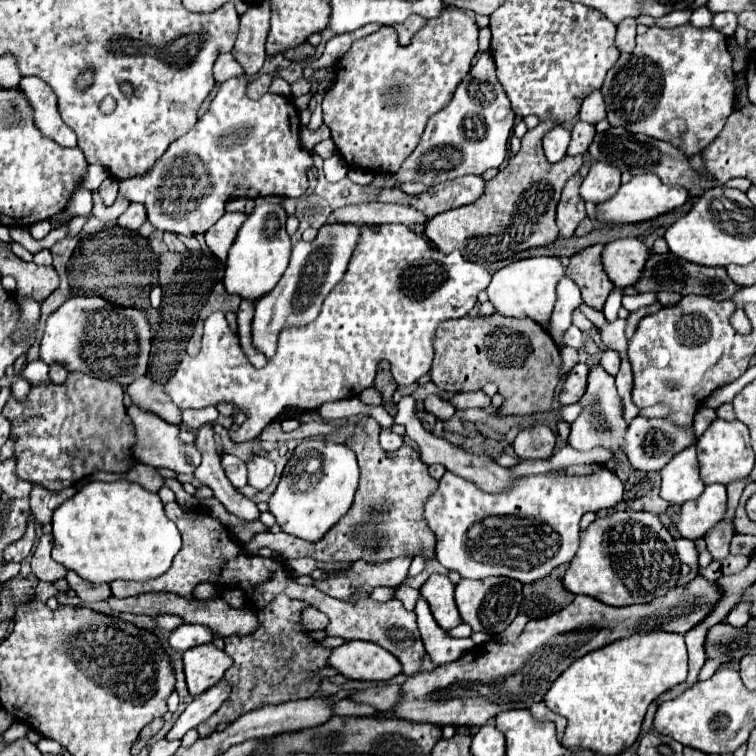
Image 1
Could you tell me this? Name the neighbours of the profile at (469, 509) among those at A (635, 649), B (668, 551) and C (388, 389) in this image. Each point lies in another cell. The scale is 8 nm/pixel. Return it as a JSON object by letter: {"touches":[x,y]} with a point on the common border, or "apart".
{"A":"apart","B":{"touches":[577,546]},"C":"apart"}

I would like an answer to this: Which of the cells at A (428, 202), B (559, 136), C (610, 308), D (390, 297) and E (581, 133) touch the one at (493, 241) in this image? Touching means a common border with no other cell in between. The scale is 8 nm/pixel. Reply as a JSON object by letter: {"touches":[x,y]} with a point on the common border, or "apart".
{"A":{"touches":[460,206]},"B":{"touches":[543,150]},"C":"apart","D":{"touches":[454,251]},"E":{"touches":[575,155]}}

